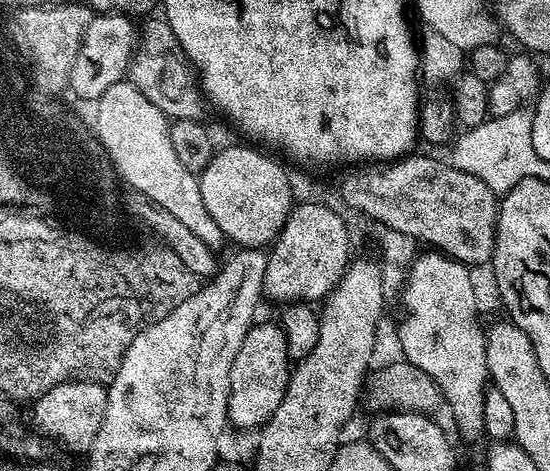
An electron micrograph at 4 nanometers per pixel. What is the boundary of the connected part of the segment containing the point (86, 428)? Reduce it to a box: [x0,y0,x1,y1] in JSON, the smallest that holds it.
[30,382,106,452]

